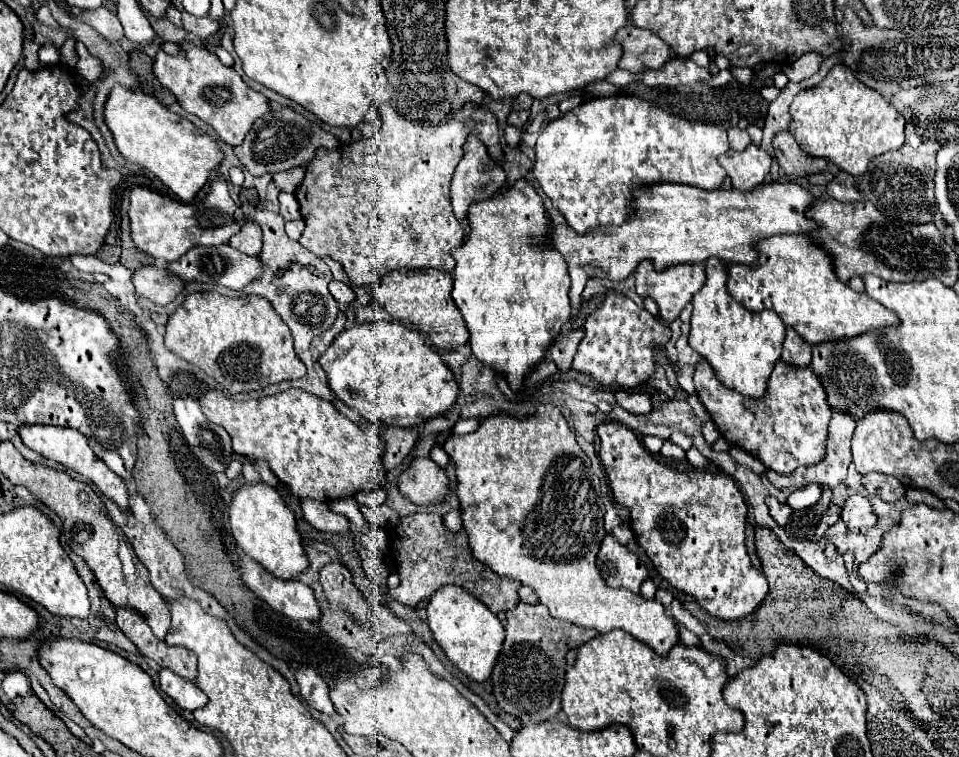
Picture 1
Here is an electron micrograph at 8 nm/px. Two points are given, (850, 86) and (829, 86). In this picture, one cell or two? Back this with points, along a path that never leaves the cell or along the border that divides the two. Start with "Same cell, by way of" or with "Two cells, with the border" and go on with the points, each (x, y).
Same cell, by way of (839, 88)

